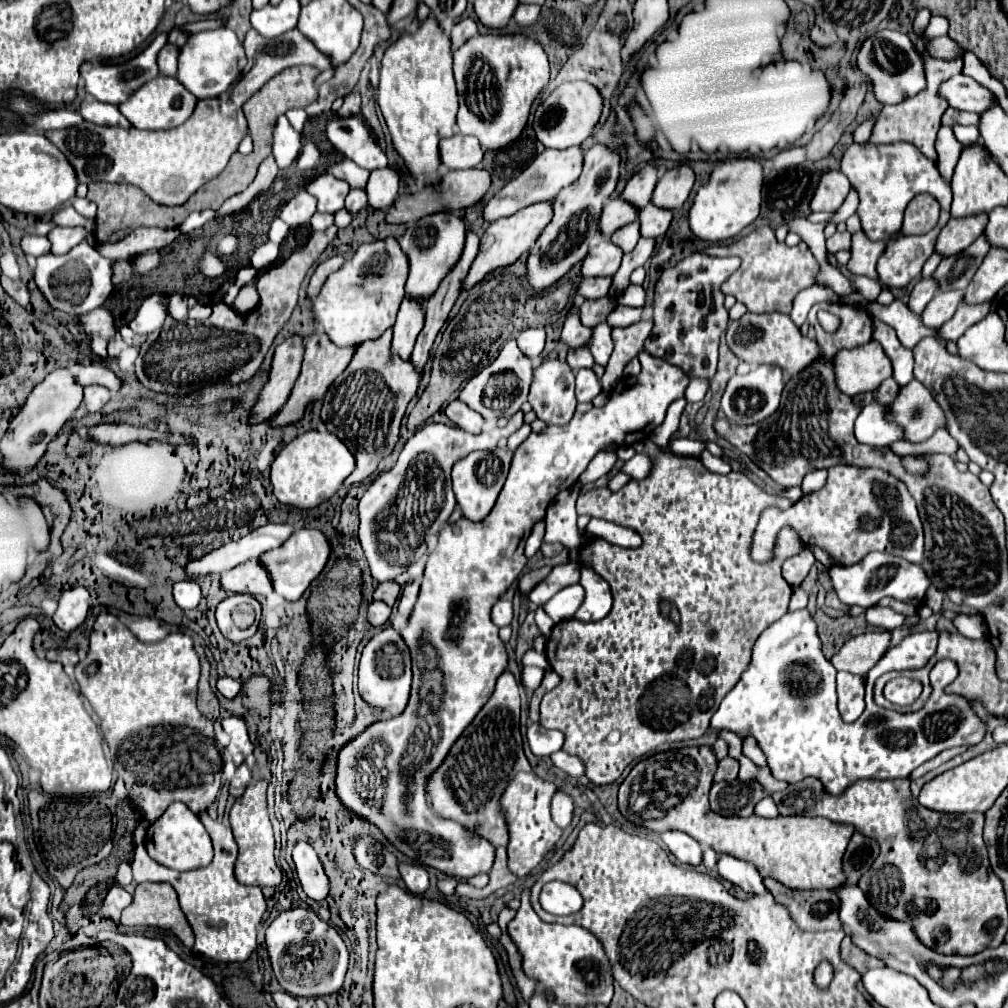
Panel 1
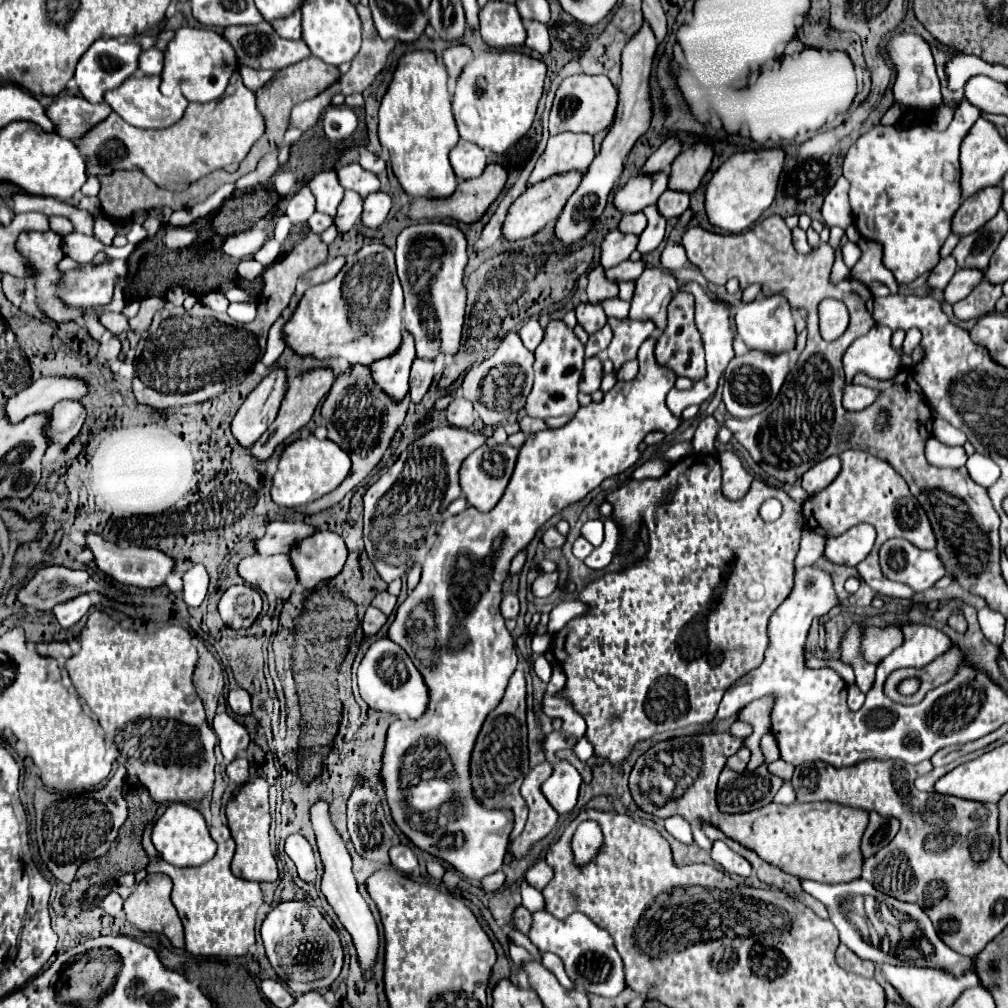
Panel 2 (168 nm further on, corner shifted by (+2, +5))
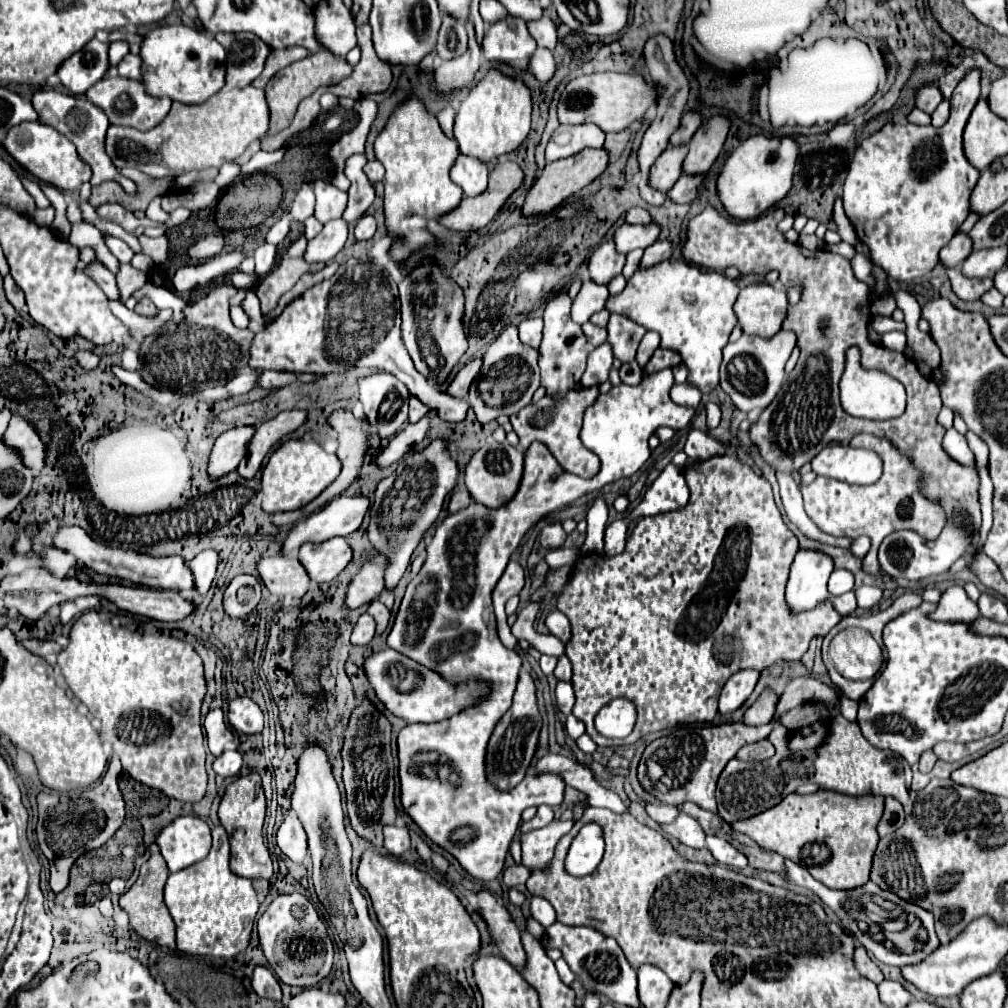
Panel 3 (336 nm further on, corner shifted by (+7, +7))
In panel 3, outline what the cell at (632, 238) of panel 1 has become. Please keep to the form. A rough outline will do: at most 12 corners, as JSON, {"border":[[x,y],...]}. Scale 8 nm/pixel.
{"border":[[631,207],[627,211],[627,223],[651,221],[649,211],[643,207]]}

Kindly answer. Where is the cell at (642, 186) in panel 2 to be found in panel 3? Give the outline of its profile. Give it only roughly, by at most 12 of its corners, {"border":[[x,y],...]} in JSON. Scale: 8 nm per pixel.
{"border":[[669,147],[651,167],[651,187],[667,193],[683,175],[687,147]]}

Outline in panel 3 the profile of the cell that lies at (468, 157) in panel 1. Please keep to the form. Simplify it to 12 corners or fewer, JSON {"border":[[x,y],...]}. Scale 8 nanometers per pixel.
{"border":[[459,155],[451,179],[465,197],[487,189],[487,165]]}

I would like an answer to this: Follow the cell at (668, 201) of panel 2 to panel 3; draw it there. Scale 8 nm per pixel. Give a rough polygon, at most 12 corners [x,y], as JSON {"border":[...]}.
{"border":[[683,173],[669,189],[675,203],[691,203],[705,175]]}

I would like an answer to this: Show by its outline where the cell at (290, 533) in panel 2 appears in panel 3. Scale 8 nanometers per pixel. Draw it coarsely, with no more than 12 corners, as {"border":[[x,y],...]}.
{"border":[[339,495],[301,519],[283,541],[285,555],[303,543],[349,537],[371,499]]}

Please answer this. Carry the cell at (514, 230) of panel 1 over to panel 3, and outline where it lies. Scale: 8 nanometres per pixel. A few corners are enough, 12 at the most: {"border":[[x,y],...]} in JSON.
{"border":[[583,149],[545,165],[523,203],[549,213],[597,179],[609,153]]}

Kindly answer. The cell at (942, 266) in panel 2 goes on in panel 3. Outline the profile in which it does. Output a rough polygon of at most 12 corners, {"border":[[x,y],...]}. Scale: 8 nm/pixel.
{"border":[[957,233],[943,249],[941,263],[955,267],[971,253],[971,237]]}

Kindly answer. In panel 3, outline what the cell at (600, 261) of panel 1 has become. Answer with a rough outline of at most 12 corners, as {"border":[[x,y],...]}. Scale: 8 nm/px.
{"border":[[621,225],[615,231],[619,253],[647,249],[659,239],[661,227]]}

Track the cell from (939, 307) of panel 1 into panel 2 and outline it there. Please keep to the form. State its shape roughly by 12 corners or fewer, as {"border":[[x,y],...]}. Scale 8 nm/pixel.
{"border":[[960,269],[942,291],[942,303],[954,305],[982,281],[982,271]]}

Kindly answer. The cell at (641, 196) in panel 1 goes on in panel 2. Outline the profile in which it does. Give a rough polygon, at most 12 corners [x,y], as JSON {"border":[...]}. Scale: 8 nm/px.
{"border":[[678,139],[666,141],[648,157],[642,171],[668,171],[678,153]]}

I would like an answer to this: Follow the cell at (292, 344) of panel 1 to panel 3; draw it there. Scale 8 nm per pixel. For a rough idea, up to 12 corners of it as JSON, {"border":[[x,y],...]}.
{"border":[[255,427],[223,433],[209,455],[207,475],[215,483],[235,471]]}

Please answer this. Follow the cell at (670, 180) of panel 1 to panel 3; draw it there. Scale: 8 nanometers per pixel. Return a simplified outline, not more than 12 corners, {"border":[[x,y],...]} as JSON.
{"border":[[709,117],[691,139],[685,173],[707,173],[731,121]]}

